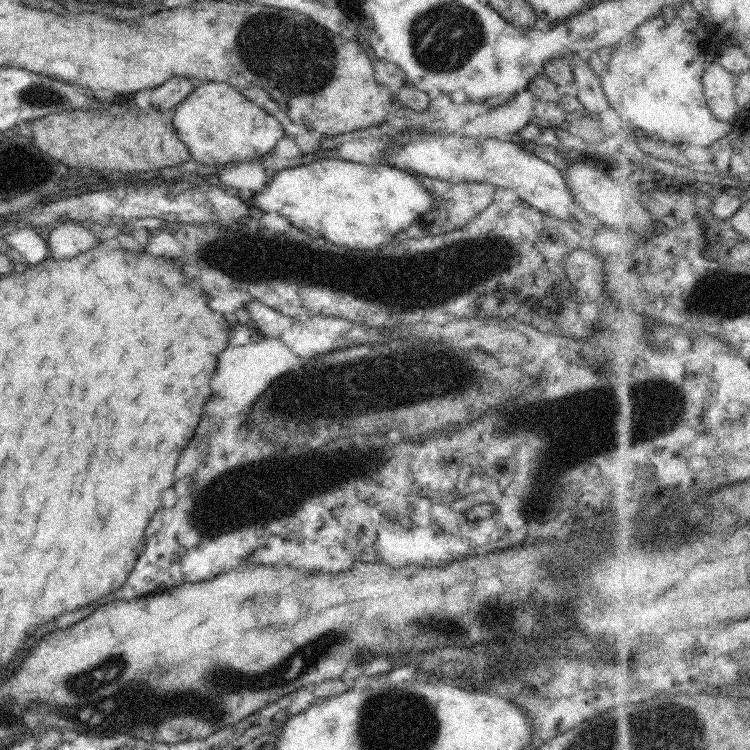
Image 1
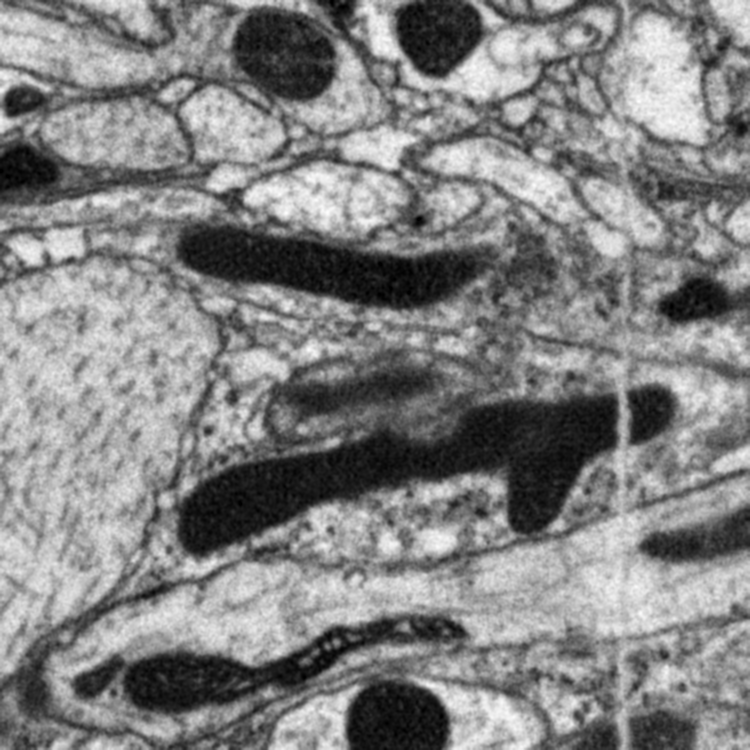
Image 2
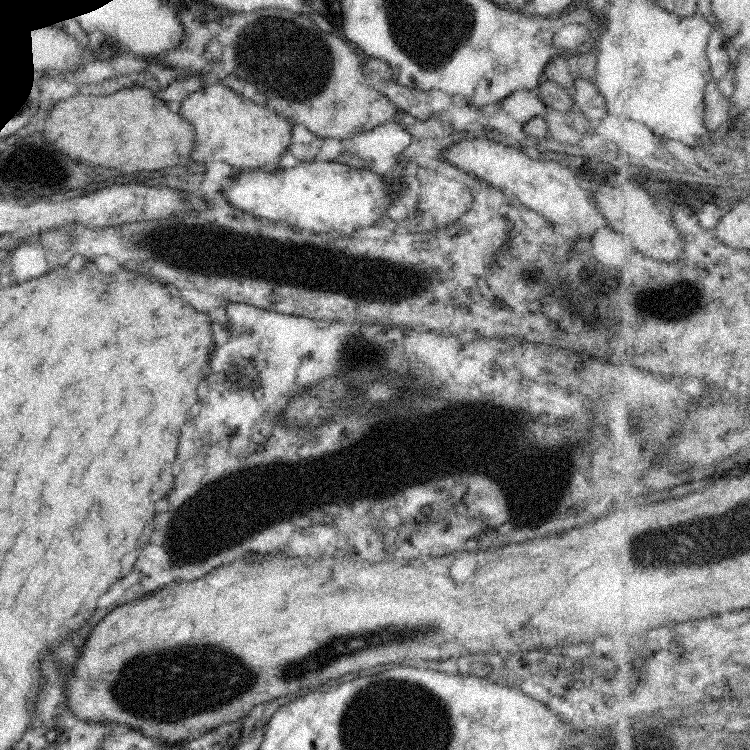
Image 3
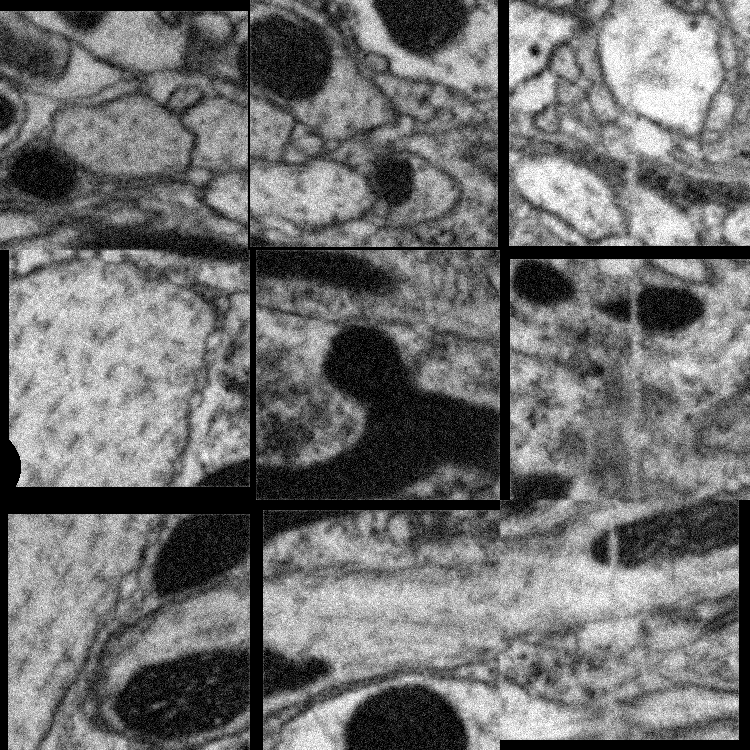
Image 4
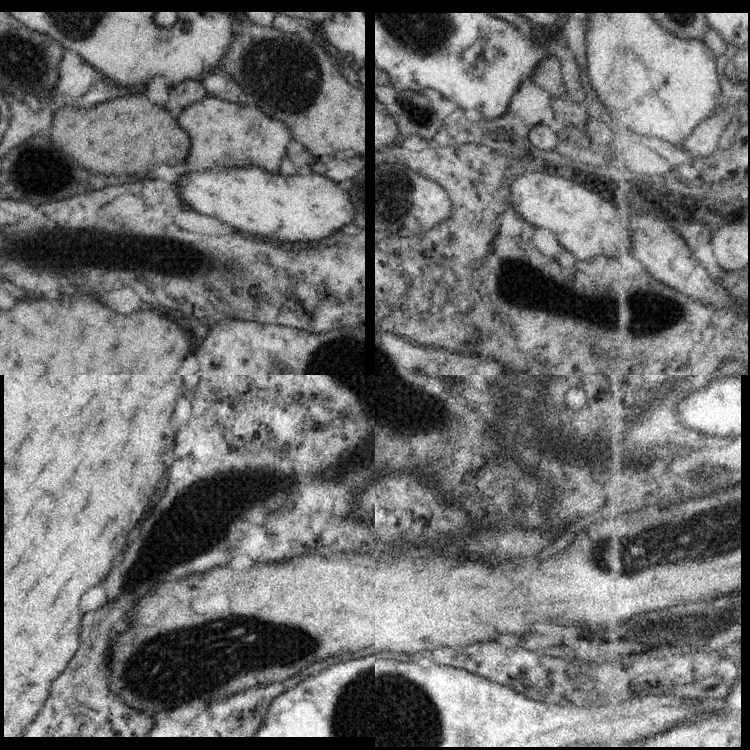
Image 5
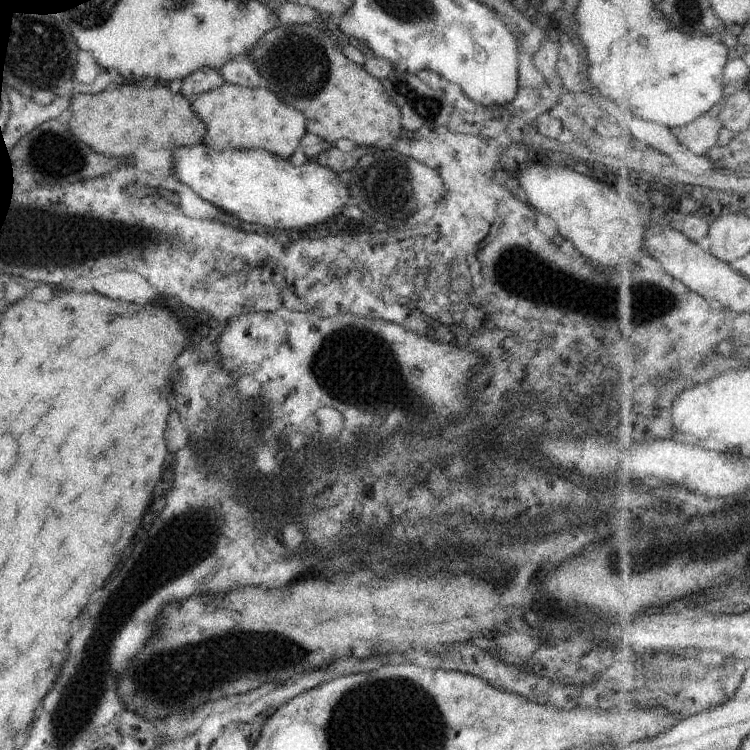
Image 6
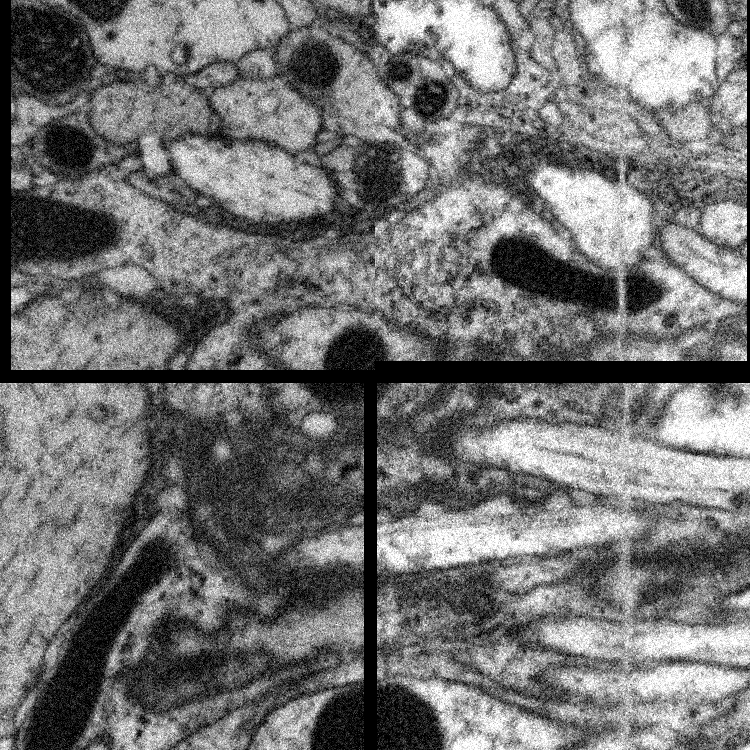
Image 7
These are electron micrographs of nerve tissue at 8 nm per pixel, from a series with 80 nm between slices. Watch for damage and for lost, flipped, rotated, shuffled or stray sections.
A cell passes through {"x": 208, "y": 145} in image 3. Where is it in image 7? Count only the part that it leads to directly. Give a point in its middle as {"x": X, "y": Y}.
{"x": 271, "y": 111}

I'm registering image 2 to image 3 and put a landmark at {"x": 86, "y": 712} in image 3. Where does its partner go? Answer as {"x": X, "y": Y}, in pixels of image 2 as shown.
{"x": 86, "y": 712}

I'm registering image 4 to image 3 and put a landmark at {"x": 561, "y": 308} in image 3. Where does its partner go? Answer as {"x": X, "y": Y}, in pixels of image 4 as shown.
{"x": 570, "y": 316}

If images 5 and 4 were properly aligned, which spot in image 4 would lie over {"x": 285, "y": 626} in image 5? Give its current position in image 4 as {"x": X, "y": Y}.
{"x": 294, "y": 650}

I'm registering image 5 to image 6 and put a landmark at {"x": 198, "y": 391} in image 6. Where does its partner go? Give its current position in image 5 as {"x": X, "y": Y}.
{"x": 201, "y": 377}

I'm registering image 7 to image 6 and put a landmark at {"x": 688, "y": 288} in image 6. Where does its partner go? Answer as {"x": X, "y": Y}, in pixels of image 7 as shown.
{"x": 684, "y": 274}

